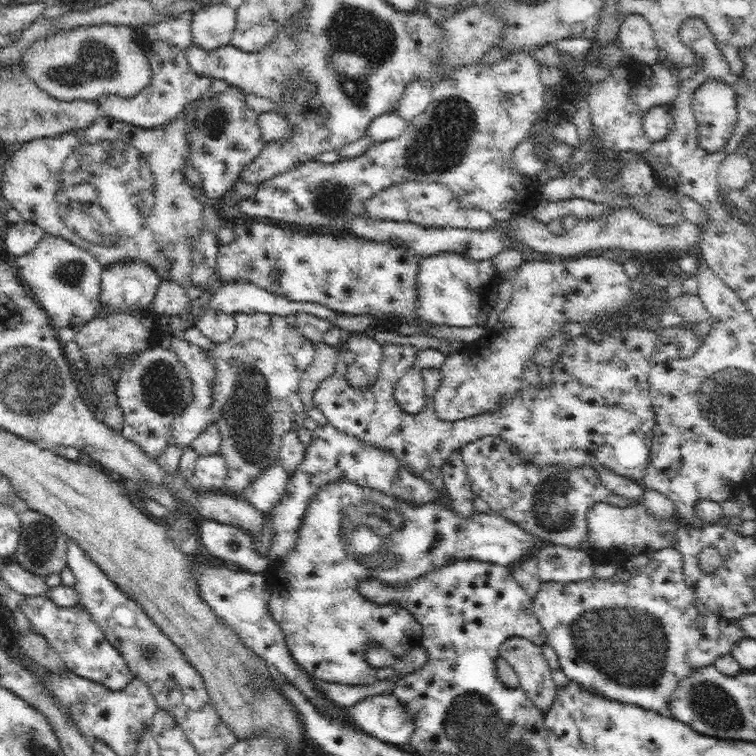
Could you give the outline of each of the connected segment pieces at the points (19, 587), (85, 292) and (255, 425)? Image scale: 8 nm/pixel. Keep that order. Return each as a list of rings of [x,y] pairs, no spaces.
[[[2,564],[1,578],[6,584],[23,596],[46,595],[48,585],[43,576],[28,572],[20,564]]]
[[[46,233],[37,245],[28,254],[16,258],[17,276],[41,308],[48,313],[52,326],[58,327],[58,329],[64,327],[77,329],[93,320],[95,310],[99,305],[103,267],[85,249],[75,246],[60,236]]]
[[[245,313],[236,316],[236,334],[233,335],[233,338],[230,338],[229,341],[215,344],[207,353],[210,355],[210,358],[213,358],[214,369],[216,369],[216,378],[214,378],[214,384],[212,384],[212,388],[210,388],[212,389],[212,397],[214,397],[214,402],[212,402],[210,409],[212,409],[212,416],[221,434],[219,453],[225,458],[228,472],[225,486],[230,492],[236,492],[237,496],[240,496],[248,486],[251,486],[256,476],[260,476],[261,473],[270,469],[270,466],[278,463],[283,434],[292,429],[297,432],[297,430],[303,426],[306,416],[304,414],[304,403],[302,403],[302,397],[300,397],[300,385],[298,384],[300,384],[300,376],[304,374],[304,370],[306,370],[306,368],[312,364],[312,360],[314,360],[316,344],[308,340],[298,328],[288,326],[283,316],[266,313]]]

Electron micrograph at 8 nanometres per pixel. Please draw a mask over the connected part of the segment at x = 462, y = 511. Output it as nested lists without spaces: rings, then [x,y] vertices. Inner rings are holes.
[[[459,451],[454,452],[445,462],[442,470],[446,492],[451,500],[452,509],[460,517],[469,517],[474,511],[474,497],[476,495],[467,477],[467,468],[463,464]]]

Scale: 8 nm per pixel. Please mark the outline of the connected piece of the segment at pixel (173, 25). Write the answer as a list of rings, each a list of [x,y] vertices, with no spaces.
[[[188,10],[182,16],[176,16],[158,24],[148,24],[138,28],[138,34],[148,38],[150,44],[154,44],[155,40],[166,40],[175,47],[183,51],[192,45],[192,16],[193,13]]]

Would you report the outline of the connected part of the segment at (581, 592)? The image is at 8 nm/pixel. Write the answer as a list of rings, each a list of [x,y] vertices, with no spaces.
[[[673,546],[647,553],[645,557],[640,557],[639,559],[632,556],[629,560],[621,561],[616,573],[608,579],[598,579],[592,576],[578,582],[543,581],[538,594],[535,594],[533,598],[533,611],[542,625],[546,644],[552,646],[555,650],[562,671],[571,681],[578,683],[582,689],[590,691],[598,695],[598,697],[602,696],[615,702],[626,702],[626,704],[638,704],[644,710],[656,710],[656,712],[662,710],[663,714],[669,712],[672,696],[683,678],[691,676],[697,669],[714,665],[715,660],[732,653],[734,646],[742,639],[746,639],[746,632],[742,631],[742,625],[738,623],[737,619],[728,620],[718,616],[696,598],[694,591],[690,590],[684,578],[682,555]]]

